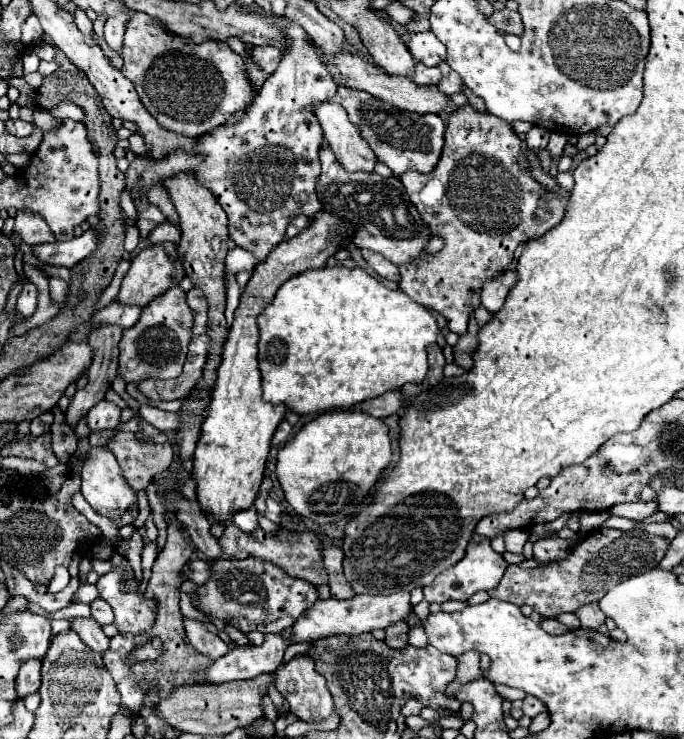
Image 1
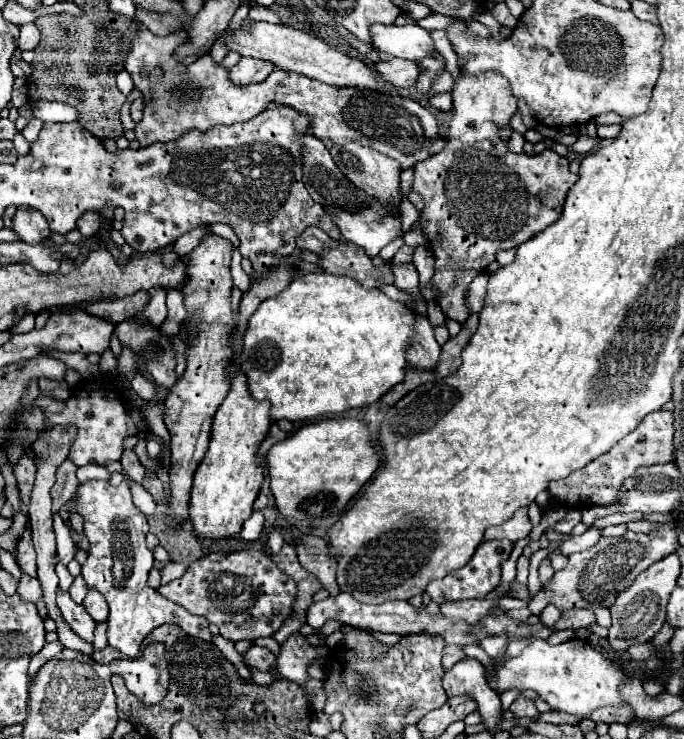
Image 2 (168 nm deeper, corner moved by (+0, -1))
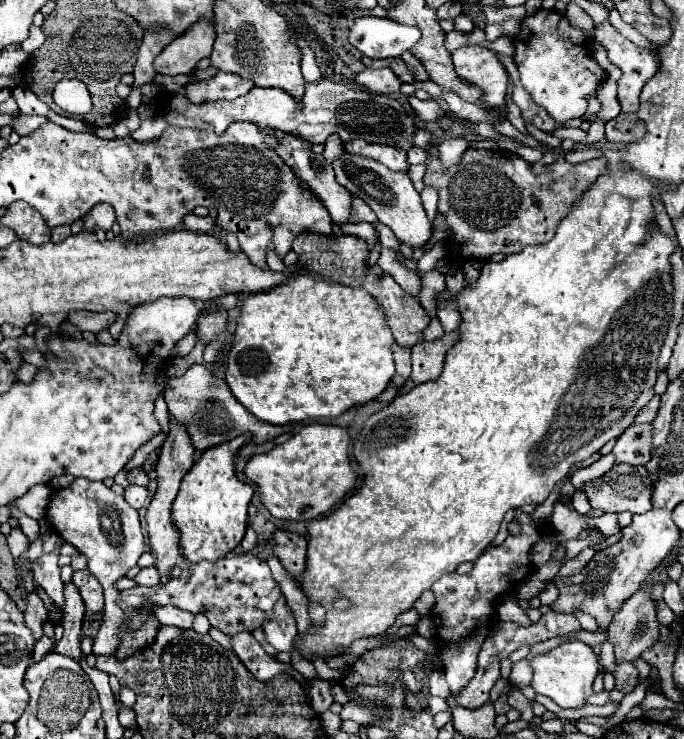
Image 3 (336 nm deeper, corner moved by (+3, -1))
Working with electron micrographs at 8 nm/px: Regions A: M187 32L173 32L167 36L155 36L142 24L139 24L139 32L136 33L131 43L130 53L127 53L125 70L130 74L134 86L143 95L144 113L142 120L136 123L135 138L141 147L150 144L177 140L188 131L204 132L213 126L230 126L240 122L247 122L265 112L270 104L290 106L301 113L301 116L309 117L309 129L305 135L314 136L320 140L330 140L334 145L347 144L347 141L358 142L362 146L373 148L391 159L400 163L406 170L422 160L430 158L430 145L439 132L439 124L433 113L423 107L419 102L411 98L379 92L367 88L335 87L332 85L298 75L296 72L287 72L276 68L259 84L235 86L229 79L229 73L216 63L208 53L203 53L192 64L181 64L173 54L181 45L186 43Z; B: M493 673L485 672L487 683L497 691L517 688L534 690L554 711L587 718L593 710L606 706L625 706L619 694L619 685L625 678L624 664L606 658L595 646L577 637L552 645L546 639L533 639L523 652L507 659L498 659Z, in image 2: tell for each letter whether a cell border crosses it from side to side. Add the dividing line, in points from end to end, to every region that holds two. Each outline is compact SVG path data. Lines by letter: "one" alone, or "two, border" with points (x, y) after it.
A: one
B: one

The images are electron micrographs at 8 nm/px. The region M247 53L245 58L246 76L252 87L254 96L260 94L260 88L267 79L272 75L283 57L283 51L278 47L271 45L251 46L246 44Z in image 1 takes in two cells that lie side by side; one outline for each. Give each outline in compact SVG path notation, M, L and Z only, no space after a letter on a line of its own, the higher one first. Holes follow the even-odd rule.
M246 44L246 47L248 50L248 55L246 55L245 58L246 76L252 87L253 95L257 96L260 94L260 88L262 88L262 85L267 79L267 74L265 74L262 68L252 60L251 52L253 52L254 46Z
M271 45L254 46L251 57L252 60L262 68L262 71L264 71L267 76L270 76L276 71L276 68L278 68L278 64L283 57L283 51Z

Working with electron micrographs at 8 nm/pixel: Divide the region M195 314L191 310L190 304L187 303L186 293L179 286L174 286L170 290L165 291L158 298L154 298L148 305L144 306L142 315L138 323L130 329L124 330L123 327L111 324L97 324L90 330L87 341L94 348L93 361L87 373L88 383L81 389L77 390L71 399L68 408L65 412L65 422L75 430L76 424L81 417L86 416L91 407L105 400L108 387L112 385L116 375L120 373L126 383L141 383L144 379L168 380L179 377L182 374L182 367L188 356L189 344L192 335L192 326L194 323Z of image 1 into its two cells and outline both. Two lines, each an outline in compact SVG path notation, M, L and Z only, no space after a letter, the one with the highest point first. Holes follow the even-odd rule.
M179 286L165 291L144 306L138 323L124 330L119 343L118 373L126 383L144 379L168 380L179 377L188 356L195 314L187 303L186 293Z
M97 324L90 330L87 341L94 348L94 357L89 369L87 369L88 383L83 389L76 391L65 412L65 422L71 429L75 430L78 421L88 414L91 407L105 400L104 394L106 394L108 387L112 385L116 375L118 375L119 343L123 333L123 327L111 324Z

